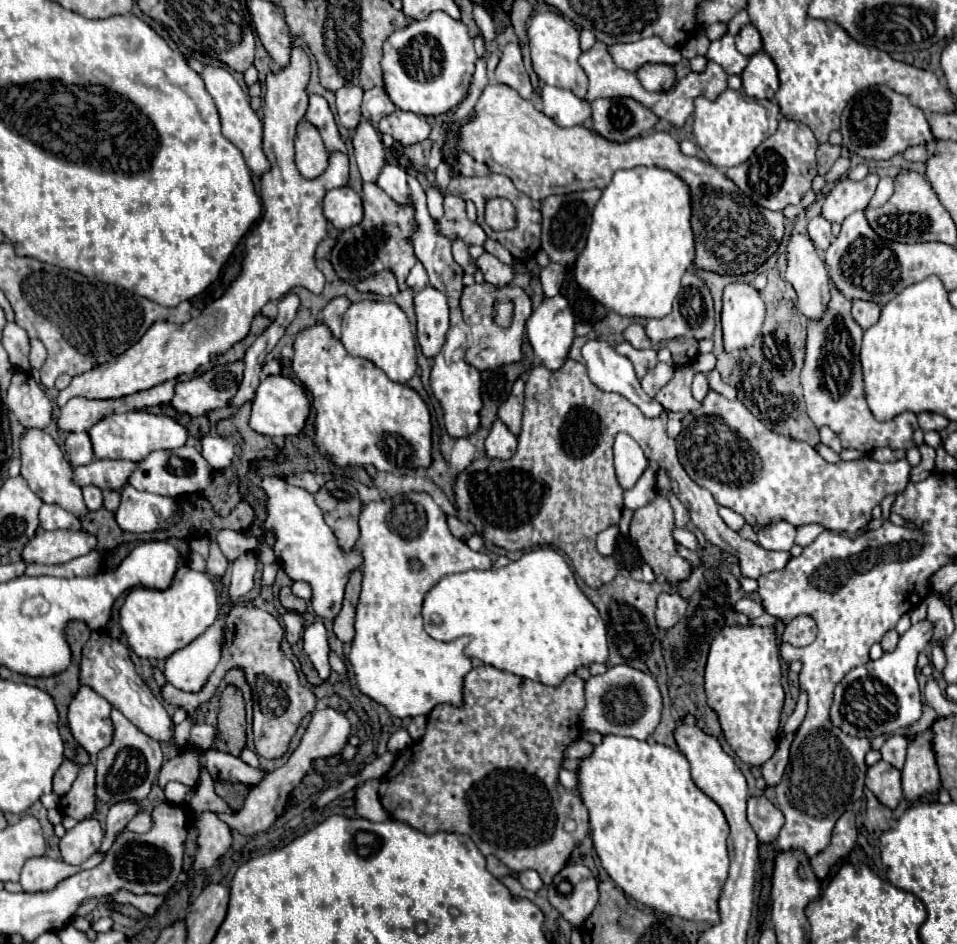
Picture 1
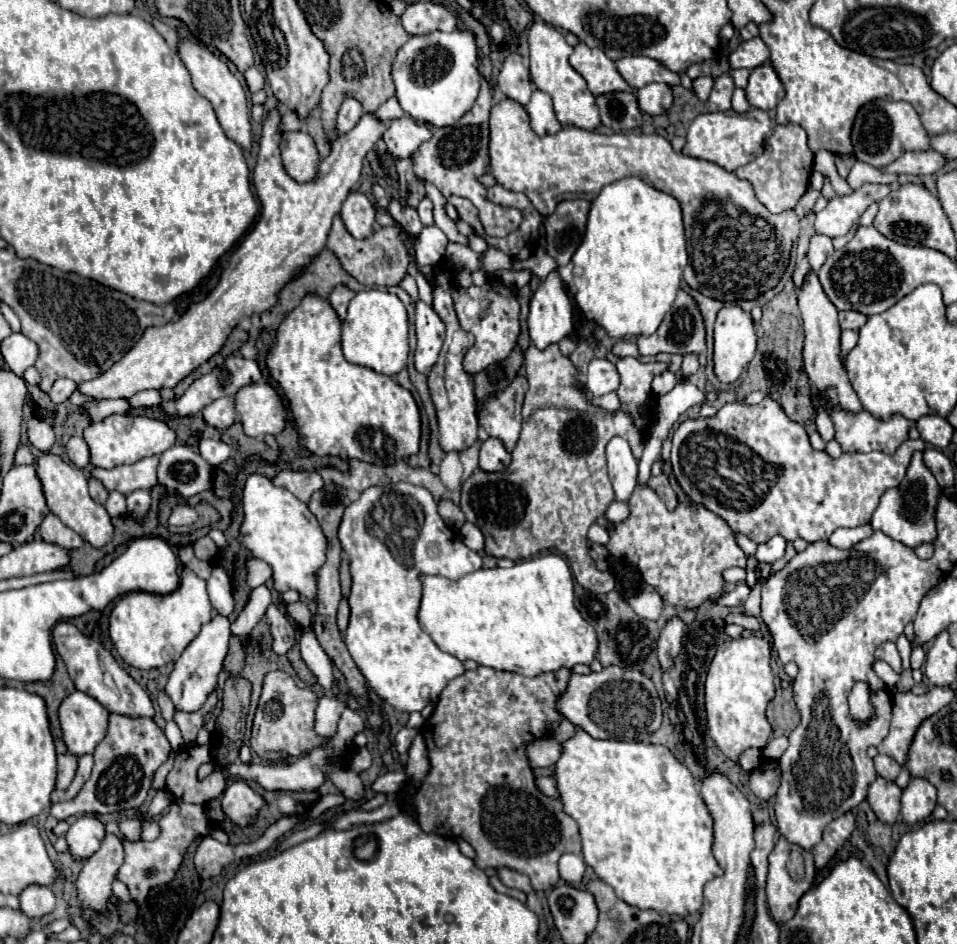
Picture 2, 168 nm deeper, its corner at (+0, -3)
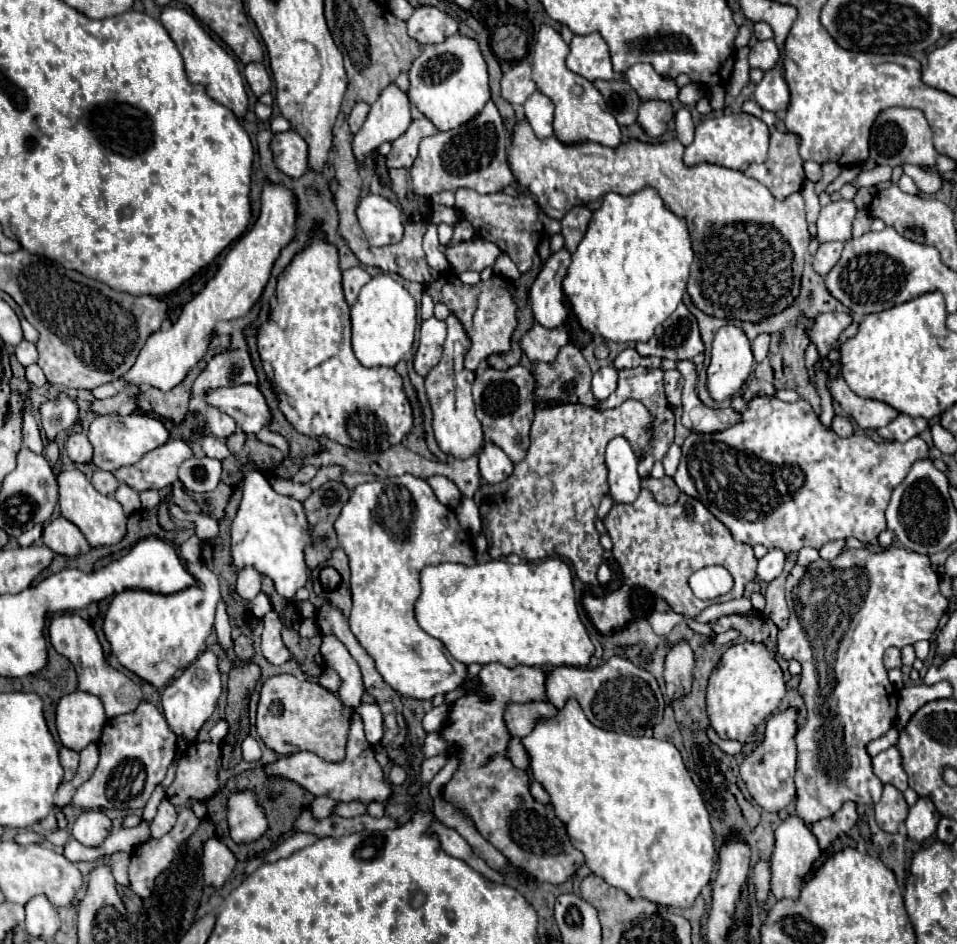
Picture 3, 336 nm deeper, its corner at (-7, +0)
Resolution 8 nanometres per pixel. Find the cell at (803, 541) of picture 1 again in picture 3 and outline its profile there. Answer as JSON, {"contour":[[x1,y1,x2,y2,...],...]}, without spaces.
{"contour":[[803,547,797,555,797,565,809,565,813,561,819,559,819,551,817,549,811,549,811,547]]}

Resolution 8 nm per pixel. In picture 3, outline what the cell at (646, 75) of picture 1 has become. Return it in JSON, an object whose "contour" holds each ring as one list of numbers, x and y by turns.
{"contour":[[645,101,639,107,637,123,643,127,643,131,649,137,659,137,665,133,667,123,673,117,673,109,665,101]]}

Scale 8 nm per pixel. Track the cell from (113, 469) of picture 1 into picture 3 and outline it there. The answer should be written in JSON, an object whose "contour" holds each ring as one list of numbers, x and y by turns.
{"contour":[[169,439,165,445,143,455,135,465,117,469,115,477,139,493,147,489,163,489,177,481,179,465,191,457,193,451,187,441]]}

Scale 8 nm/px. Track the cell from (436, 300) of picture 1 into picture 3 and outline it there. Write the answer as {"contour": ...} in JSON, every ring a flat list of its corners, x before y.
{"contour":[[431,317,429,321,421,323,421,335,419,335,419,349,415,353,413,369,425,377,441,359,443,355,443,343,445,343,445,323]]}

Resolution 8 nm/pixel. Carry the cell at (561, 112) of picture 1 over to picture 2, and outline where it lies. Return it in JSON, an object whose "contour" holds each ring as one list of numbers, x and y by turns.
{"contour":[[536,90,526,106,526,112,530,114,530,126,536,134,544,136,544,134,556,134,560,128,564,128,564,124,560,124,560,120,556,118,554,112,554,104,552,104,552,96,548,96,546,92]]}

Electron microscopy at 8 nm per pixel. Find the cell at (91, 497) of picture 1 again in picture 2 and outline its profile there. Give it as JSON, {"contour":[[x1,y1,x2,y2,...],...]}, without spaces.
{"contour":[[90,478,90,480,88,480,88,486,90,486,90,496,92,496,92,500,96,500,98,504,104,504,106,498,108,498,108,492,104,490,104,486,102,486,96,478]]}

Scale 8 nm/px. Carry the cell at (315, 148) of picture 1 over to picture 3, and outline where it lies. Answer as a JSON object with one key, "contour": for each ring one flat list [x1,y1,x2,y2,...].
{"contour":[[291,129,285,133,275,133,269,149,277,169,287,177,299,179,307,173,307,143,299,137,297,131]]}

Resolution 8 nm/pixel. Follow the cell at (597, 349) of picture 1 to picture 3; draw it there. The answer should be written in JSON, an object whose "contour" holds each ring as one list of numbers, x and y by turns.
{"contour":[[613,365,603,367,597,373,593,373,591,391,597,401,605,401,615,391,615,385,617,385,617,369]]}

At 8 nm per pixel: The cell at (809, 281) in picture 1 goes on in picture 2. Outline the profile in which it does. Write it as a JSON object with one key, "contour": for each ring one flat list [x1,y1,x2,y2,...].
{"contour":[[810,270,804,278,804,284,798,288,798,306,804,320,804,370,810,378,810,384,826,394,832,408,846,408,852,412,862,410,862,404,852,390,846,370,840,360,840,324,838,324,838,308,824,296,824,288,820,288,818,274]]}

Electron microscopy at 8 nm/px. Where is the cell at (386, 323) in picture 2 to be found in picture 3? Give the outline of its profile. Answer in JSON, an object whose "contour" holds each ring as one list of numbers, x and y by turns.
{"contour":[[379,273,371,277,367,285,363,285,355,305,351,307,355,357,365,367,377,367,377,365,393,367,411,349,415,327,417,327,417,307,413,297,407,293,403,285,399,285,387,273]]}

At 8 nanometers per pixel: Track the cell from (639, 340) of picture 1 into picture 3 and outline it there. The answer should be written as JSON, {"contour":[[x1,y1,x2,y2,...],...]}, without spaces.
{"contour":[[625,349,617,359,615,359,615,369,633,369,633,367,653,367,651,357,641,357,635,349]]}

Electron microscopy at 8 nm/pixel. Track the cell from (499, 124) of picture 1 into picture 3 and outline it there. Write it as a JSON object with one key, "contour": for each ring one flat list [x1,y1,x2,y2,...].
{"contour":[[523,119,515,125,509,165,519,185,531,191,539,207,553,219,563,217,561,211,549,207,547,197,553,191,563,191,571,207,587,203,599,207,607,193,627,197,643,187,657,189,667,209,687,221,695,253,687,293,705,315,759,323,791,307,801,291,805,243,809,247,803,197,793,193,785,201,777,201,765,185,727,167,709,163,685,167,683,145,677,139,659,145,629,141,619,149,597,143,565,145,555,137,537,139]]}

